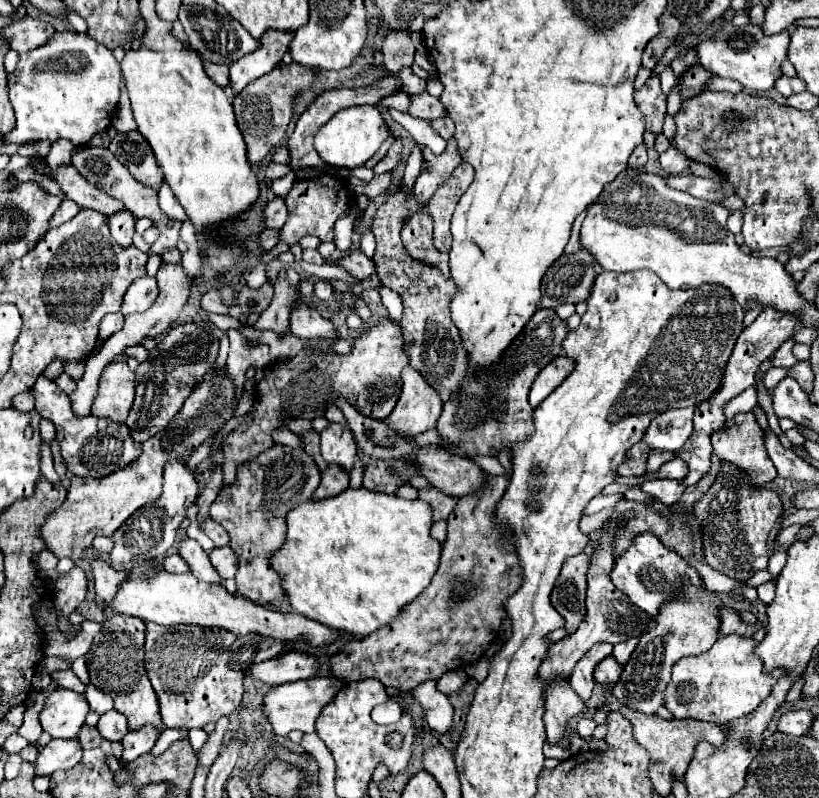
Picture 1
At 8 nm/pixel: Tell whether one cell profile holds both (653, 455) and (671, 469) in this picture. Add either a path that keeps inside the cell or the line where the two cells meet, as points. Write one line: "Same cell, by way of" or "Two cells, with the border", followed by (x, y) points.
Two cells, with the border (647, 473), (654, 474), (654, 472), (660, 470), (662, 464), (669, 462), (674, 456), (677, 455)

